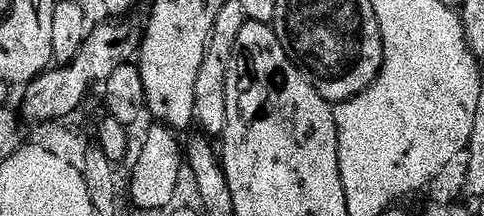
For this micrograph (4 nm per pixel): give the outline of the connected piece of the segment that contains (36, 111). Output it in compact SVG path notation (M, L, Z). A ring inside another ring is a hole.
M115 17L107 21L111 23L103 23L100 27L92 26L72 63L58 69L48 69L26 84L22 88L22 122L46 125L69 120L70 115L86 101L91 87L98 88L106 83L113 69L117 69L123 63L132 62L142 44L145 27L142 22L138 23L131 18L135 17Z

